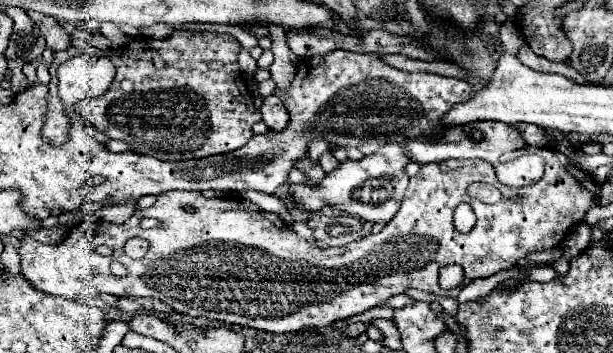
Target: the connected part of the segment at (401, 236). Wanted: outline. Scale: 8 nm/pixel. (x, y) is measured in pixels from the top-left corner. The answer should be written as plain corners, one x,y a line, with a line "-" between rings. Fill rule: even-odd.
524,146
520,150
508,152
500,156
500,162
514,160
524,152
536,152
546,160
544,176
522,188
506,186
496,178
496,170
486,160
446,160
440,164
424,164
420,172
410,178
410,186
402,200
398,214
382,228
378,234
368,234
364,240
350,242
340,248
320,248
310,246
296,232
292,232
278,214
264,212
256,204
246,198
206,198
202,192
164,192
156,198
154,206
134,212
132,218
124,226
114,226
108,222
92,222
82,220
76,224
68,238
60,244
42,244
34,238
20,236
20,260
22,274
30,280
30,284
42,292
52,296
62,296
68,300
86,300
94,294
112,294
112,296
150,296
166,302
172,310
190,316
204,316
208,320
220,320
226,324
240,324
268,332
298,332
302,328
320,328
330,326
360,312
366,312
374,306
382,306
390,296
402,294
406,288
418,288
424,292
432,292
438,296
456,298
460,288
466,284
488,278
498,270
512,268
520,258
532,252
546,252
556,248
574,224
586,218
586,212
596,206
596,184
590,174
568,162
564,154
558,150
-
470,182
486,182
496,186
502,192
502,200
494,206
472,200
466,194
-
510,196
522,196
524,202
510,202
-
458,204
470,204
476,214
476,224
468,234
456,230
452,222
452,212
-
142,218
158,218
162,220
160,228
142,230
-
128,238
146,238
150,242
150,250
144,258
132,260
124,254
122,246
-
116,260
126,266
126,276
114,276
110,272
110,262
-
448,264
458,264
464,270
464,280
458,288
442,290
438,284
438,270

